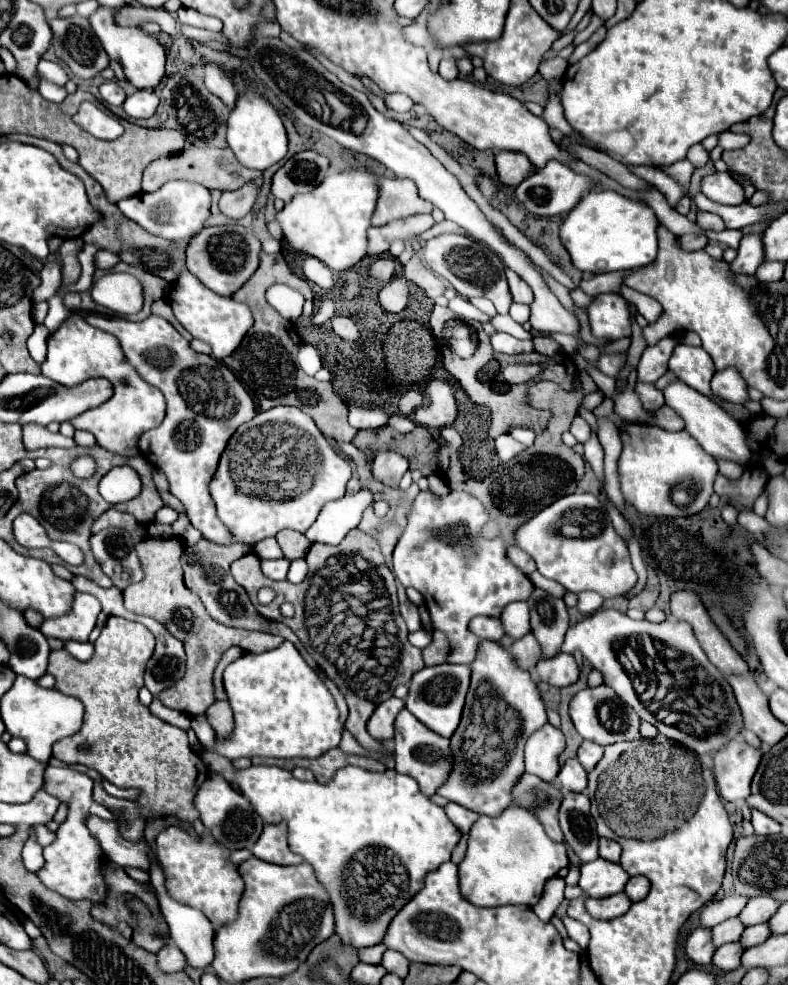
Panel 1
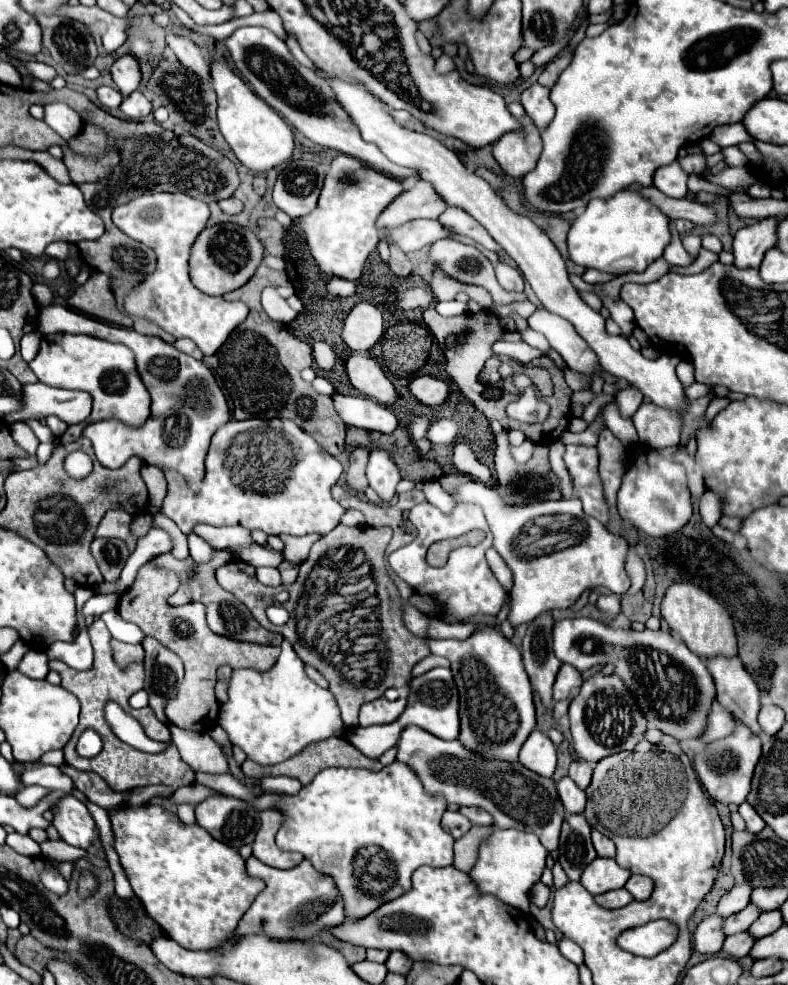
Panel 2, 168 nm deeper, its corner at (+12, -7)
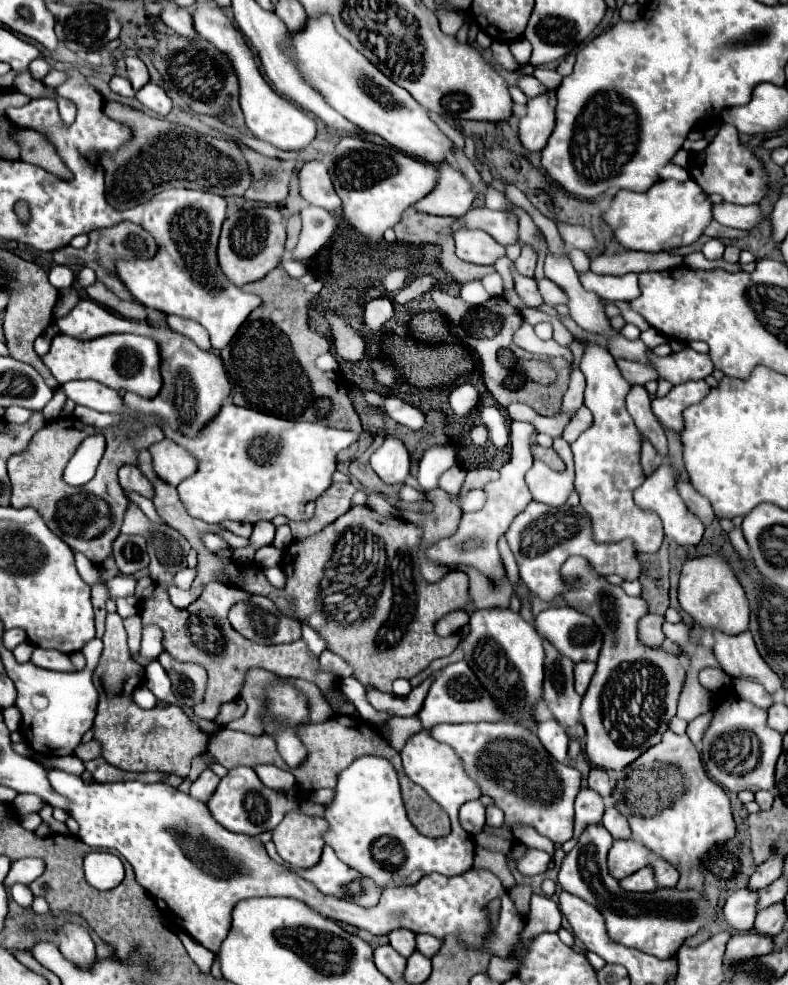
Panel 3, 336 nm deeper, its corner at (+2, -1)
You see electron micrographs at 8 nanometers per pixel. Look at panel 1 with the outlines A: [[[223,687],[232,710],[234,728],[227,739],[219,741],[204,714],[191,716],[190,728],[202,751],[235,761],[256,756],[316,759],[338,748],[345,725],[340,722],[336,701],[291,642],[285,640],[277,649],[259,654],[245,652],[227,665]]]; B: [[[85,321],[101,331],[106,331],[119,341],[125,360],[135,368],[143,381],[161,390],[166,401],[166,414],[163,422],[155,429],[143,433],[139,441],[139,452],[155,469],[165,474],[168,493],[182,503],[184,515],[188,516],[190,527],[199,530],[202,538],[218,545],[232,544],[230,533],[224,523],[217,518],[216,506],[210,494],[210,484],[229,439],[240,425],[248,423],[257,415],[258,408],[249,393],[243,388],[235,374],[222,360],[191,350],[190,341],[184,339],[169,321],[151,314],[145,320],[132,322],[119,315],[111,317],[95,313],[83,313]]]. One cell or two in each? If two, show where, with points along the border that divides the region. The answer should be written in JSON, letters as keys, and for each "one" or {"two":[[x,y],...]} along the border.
{"A":"one","B":"one"}

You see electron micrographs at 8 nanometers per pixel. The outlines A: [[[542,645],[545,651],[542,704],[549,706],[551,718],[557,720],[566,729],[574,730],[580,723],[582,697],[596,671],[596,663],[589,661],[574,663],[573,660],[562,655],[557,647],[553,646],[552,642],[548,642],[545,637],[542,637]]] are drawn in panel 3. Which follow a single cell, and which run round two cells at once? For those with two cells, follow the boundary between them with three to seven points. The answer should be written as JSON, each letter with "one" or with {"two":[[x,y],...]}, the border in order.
{"A":{"two":[[575,663],[573,667],[573,688],[581,697]]}}

